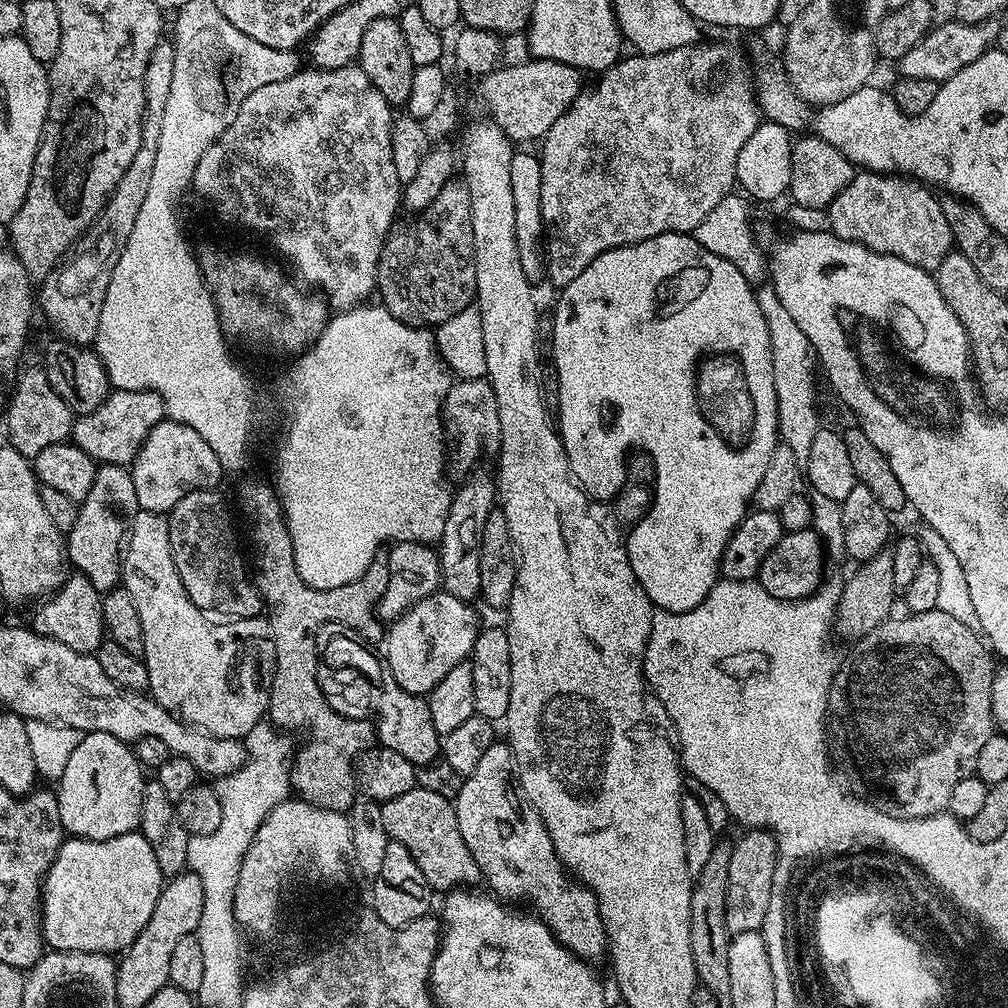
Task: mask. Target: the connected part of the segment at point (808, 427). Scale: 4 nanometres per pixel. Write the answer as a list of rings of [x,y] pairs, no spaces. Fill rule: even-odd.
[[[757,287],[756,297],[758,306],[762,306],[766,326],[770,330],[774,390],[780,419],[779,439],[787,444],[790,450],[794,450],[797,461],[804,462],[810,454],[810,444],[814,434],[822,424],[819,414],[816,413],[816,372],[818,376],[816,354],[806,334],[802,334],[802,329],[795,324],[794,318],[790,318],[790,313],[784,309],[782,301],[773,288]]]

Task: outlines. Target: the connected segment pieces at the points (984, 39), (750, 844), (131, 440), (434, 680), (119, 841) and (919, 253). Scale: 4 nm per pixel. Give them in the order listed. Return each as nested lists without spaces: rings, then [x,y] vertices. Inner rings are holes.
[[[993,18],[977,24],[963,24],[961,20],[951,19],[947,24],[936,24],[898,62],[899,75],[903,79],[930,78],[931,80],[946,81],[952,76],[959,76],[962,66],[970,66],[970,62],[978,62],[984,52],[996,44],[1000,33],[1000,20]]]
[[[748,830],[743,833],[737,844],[731,845],[730,854],[730,886],[726,886],[726,926],[729,933],[759,932],[762,922],[766,918],[766,910],[770,910],[770,894],[774,886],[774,870],[778,853],[776,837],[768,830]]]
[[[146,390],[109,391],[107,398],[94,410],[85,416],[76,416],[72,421],[71,443],[78,445],[97,465],[122,464],[131,465],[132,459],[146,442],[150,430],[165,419],[166,409],[158,394]]]
[[[437,590],[394,620],[384,636],[384,662],[389,675],[408,693],[426,696],[454,668],[470,655],[480,629],[471,603]]]
[[[139,830],[105,840],[65,839],[54,862],[48,867],[42,885],[40,927],[45,945],[58,952],[123,953],[135,942],[138,934],[142,934],[146,922],[150,922],[150,914],[154,914],[158,894],[165,883],[166,877],[162,870],[158,870],[154,850],[150,850],[150,842],[146,842]]]
[[[860,170],[853,175],[852,181],[834,198],[834,202],[826,210],[828,216],[827,231],[846,242],[858,242],[878,254],[886,254],[894,258],[902,258],[910,262],[910,266],[918,266],[922,270],[935,273],[938,266],[942,266],[944,259],[954,251],[952,231],[942,215],[937,193],[921,181],[899,174],[887,172],[869,172]]]

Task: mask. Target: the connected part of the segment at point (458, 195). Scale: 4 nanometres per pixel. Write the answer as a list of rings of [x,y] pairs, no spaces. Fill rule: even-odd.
[[[450,182],[442,186],[442,194],[430,202],[421,212],[404,224],[389,232],[388,241],[378,262],[376,271],[376,292],[379,303],[398,322],[406,322],[411,328],[431,329],[473,307],[476,298],[476,255],[474,254],[474,226],[470,214],[470,194],[463,183]]]

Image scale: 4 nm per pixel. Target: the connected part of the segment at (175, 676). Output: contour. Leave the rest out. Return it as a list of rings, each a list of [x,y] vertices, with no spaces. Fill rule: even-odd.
[[[140,510],[132,517],[126,551],[122,556],[122,586],[130,590],[130,598],[134,598],[134,606],[138,606],[144,643],[142,659],[148,671],[148,692],[152,699],[172,716],[193,728],[201,728],[211,736],[223,740],[246,738],[250,730],[265,719],[268,711],[274,653],[267,619],[259,615],[221,622],[190,602],[186,586],[182,586],[182,578],[178,578],[174,554],[170,554],[170,526],[167,515],[162,512]]]

